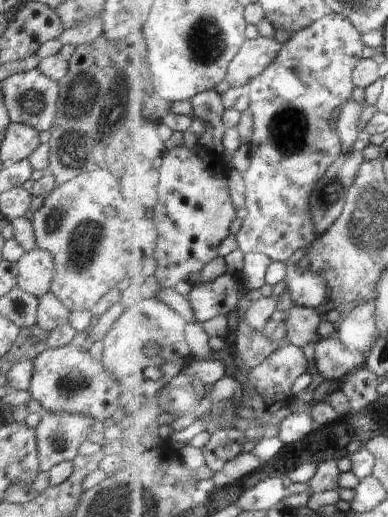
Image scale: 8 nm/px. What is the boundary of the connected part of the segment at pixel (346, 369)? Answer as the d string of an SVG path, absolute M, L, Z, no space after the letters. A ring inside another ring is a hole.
M341 337L323 339L317 345L317 367L323 377L329 381L343 379L353 373L359 365L363 365L365 357L351 351Z

